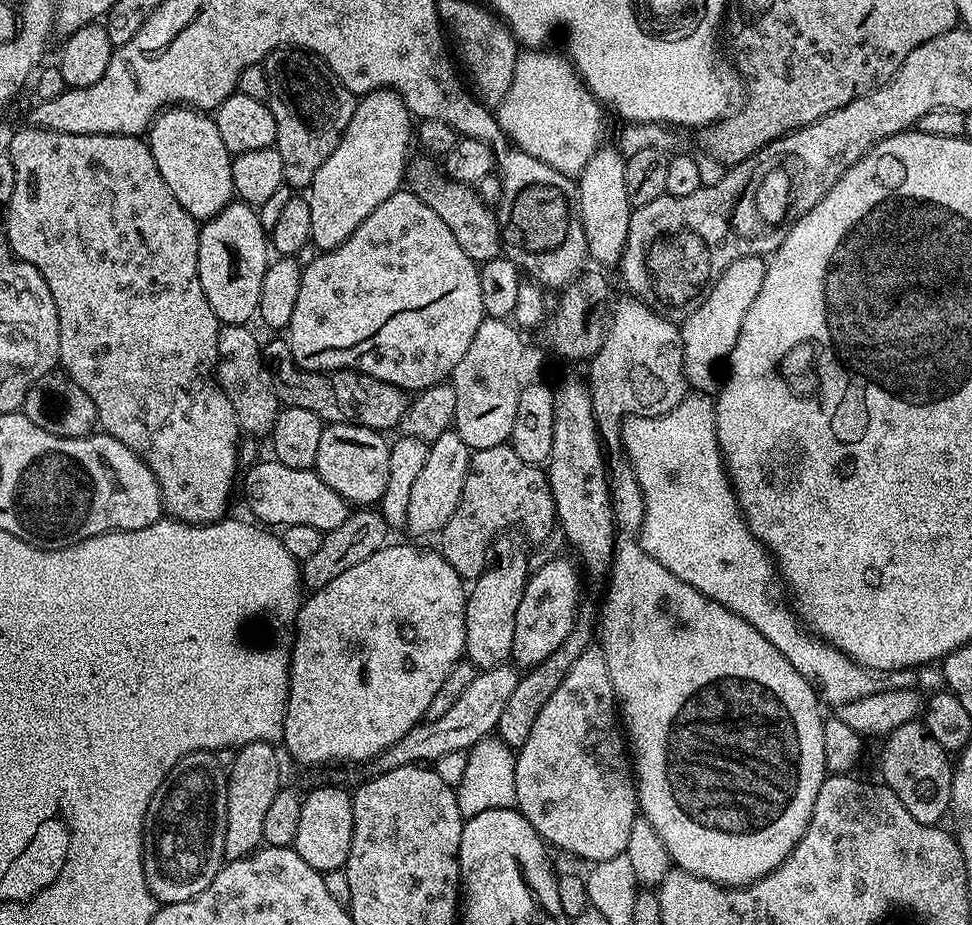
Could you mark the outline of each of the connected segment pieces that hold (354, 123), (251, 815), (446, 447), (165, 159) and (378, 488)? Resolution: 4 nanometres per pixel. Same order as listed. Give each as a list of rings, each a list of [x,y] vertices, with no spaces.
[[[393,88],[365,92],[357,99],[356,109],[350,118],[350,126],[346,126],[338,146],[334,146],[334,154],[330,154],[330,158],[322,162],[318,174],[314,174],[314,182],[306,196],[312,223],[311,243],[317,244],[317,249],[336,248],[342,242],[346,242],[346,238],[350,238],[350,234],[354,234],[354,230],[358,230],[358,226],[362,226],[362,222],[366,222],[366,218],[370,218],[370,214],[374,214],[374,210],[378,210],[378,206],[382,206],[386,198],[390,198],[390,194],[401,191],[406,180],[406,169],[410,159],[408,143],[411,140],[413,143],[412,111]]]
[[[267,740],[250,742],[237,751],[231,768],[227,769],[225,861],[243,860],[264,844],[262,825],[266,823],[266,813],[270,810],[270,802],[274,802],[274,798],[282,791],[280,756],[276,748],[275,743]]]
[[[455,430],[443,432],[438,439],[431,441],[426,466],[422,466],[410,494],[410,506],[406,506],[407,531],[412,531],[416,536],[428,536],[431,532],[432,535],[439,533],[446,526],[450,514],[454,514],[462,498],[469,455],[466,442],[462,442]]]
[[[173,106],[153,120],[146,139],[154,154],[154,162],[158,162],[158,170],[162,170],[166,186],[170,186],[170,194],[178,198],[182,210],[186,210],[196,221],[211,220],[233,203],[233,153],[226,150],[216,121],[207,111]]]
[[[330,424],[325,427],[322,438],[318,438],[318,458],[315,473],[334,490],[342,499],[352,506],[379,505],[382,494],[386,490],[386,482],[390,479],[390,444],[389,441],[375,432],[373,428],[364,428],[361,424]]]

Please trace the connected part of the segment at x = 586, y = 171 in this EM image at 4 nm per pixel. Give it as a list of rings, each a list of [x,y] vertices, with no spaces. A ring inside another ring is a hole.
[[[619,147],[597,148],[590,162],[586,162],[581,170],[576,184],[575,203],[578,205],[578,219],[588,243],[588,255],[600,264],[619,265],[620,256],[626,246],[626,234],[634,209],[626,194],[625,159]]]

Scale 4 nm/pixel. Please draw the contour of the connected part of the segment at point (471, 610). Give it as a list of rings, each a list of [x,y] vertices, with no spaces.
[[[504,548],[496,565],[489,567],[471,585],[464,602],[464,621],[466,622],[466,638],[464,650],[466,660],[476,670],[495,668],[503,664],[512,655],[514,642],[514,618],[518,610],[518,602],[528,583],[530,569],[528,557],[516,548]]]

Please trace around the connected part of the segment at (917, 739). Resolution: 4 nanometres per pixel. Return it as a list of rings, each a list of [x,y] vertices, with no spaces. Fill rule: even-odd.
[[[910,720],[889,732],[883,742],[884,749],[880,752],[883,783],[898,794],[898,802],[902,802],[902,806],[906,806],[906,810],[910,810],[918,822],[939,825],[940,819],[949,815],[952,806],[954,764],[949,753],[929,734],[923,723],[916,720]]]

